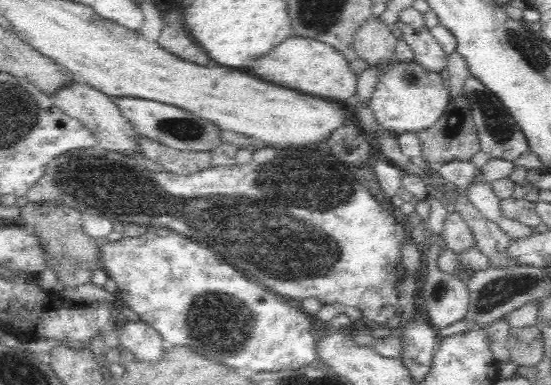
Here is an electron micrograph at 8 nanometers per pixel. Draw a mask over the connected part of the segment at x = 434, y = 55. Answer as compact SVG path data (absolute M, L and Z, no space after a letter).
M398 19L396 25L401 31L401 38L412 49L415 63L423 69L437 73L447 68L449 56L426 26L417 30L410 25L401 23Z

